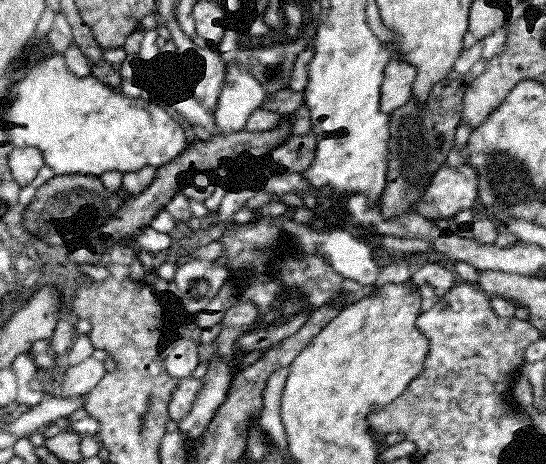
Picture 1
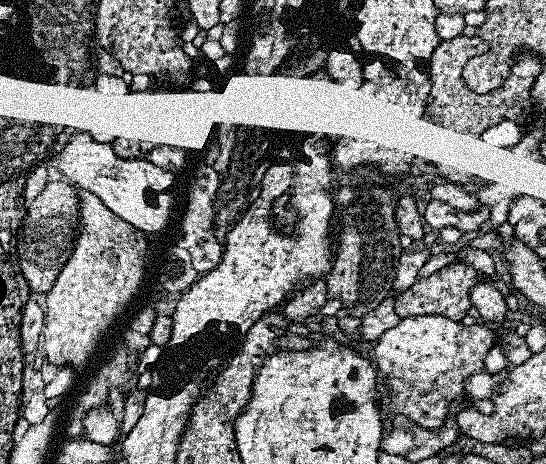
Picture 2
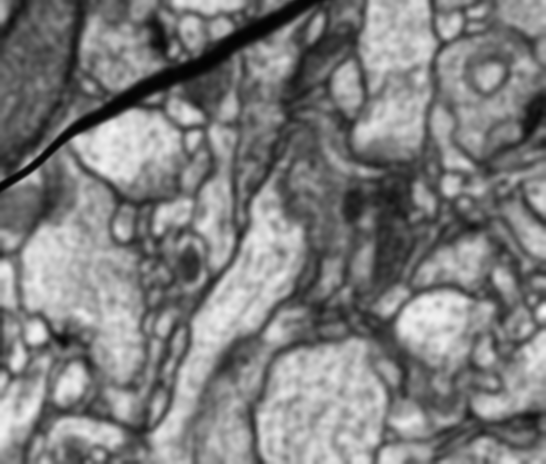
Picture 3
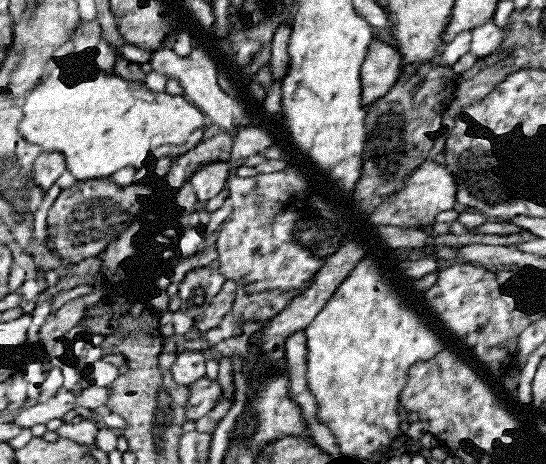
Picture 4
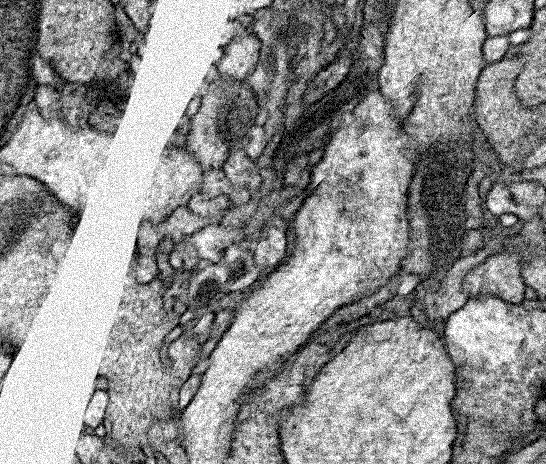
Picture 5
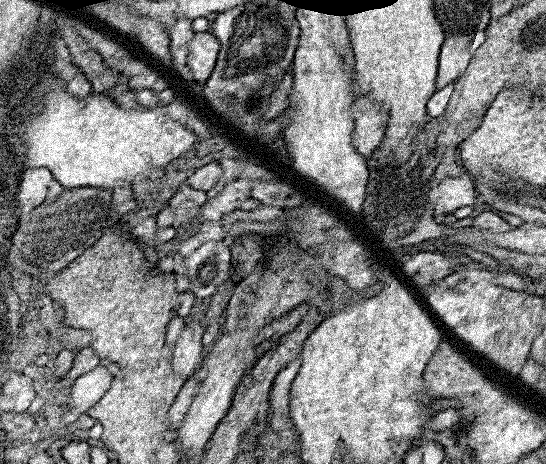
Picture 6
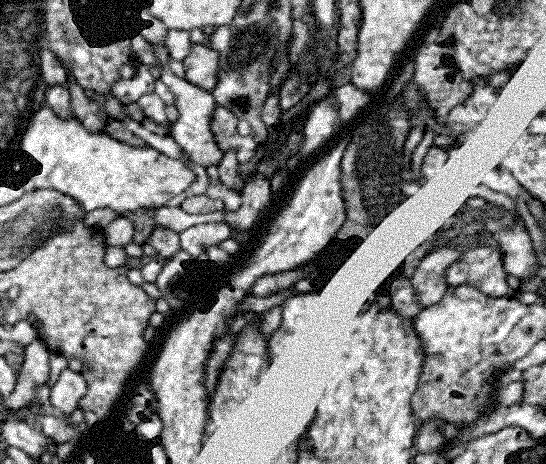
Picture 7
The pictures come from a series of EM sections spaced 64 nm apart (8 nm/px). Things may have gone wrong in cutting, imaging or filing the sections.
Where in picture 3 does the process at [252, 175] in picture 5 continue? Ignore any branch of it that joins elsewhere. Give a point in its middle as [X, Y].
[214, 206]

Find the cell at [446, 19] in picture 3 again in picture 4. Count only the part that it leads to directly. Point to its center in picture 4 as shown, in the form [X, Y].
[460, 45]

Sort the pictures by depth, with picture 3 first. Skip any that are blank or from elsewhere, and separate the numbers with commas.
3, 2, 5, 7, 6, 1, 4

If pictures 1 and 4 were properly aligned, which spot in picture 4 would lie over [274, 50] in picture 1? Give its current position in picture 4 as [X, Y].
[256, 34]

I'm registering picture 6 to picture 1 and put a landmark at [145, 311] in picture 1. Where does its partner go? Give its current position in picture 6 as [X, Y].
[151, 308]

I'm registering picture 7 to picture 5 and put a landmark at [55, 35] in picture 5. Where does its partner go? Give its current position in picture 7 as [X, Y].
[65, 33]

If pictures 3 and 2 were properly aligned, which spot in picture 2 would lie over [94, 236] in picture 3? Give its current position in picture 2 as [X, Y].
[125, 272]

